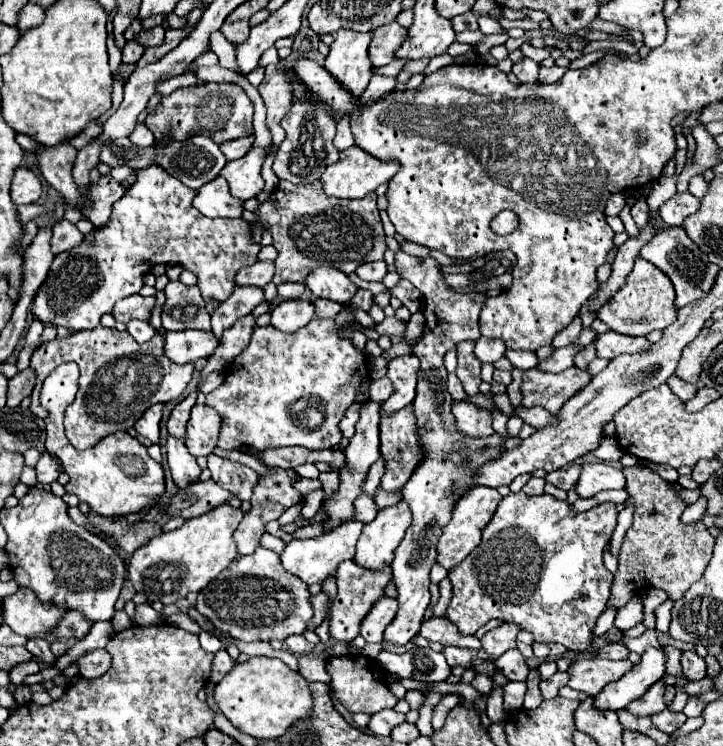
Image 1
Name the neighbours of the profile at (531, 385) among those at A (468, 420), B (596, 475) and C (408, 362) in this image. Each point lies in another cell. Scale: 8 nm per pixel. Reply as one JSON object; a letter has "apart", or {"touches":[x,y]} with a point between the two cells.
{"A":"apart","B":"apart","C":"apart"}

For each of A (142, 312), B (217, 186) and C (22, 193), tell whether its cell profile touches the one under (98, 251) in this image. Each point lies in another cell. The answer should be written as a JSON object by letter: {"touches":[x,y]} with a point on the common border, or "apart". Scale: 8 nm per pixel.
{"A":{"touches":[121,299]},"B":{"touches":[206,215]},"C":"apart"}

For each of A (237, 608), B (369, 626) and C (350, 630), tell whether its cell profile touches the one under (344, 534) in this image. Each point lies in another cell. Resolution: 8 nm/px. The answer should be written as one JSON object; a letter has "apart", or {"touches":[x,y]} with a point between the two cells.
{"A":{"touches":[290,573]},"B":"apart","C":{"touches":[340,563]}}

